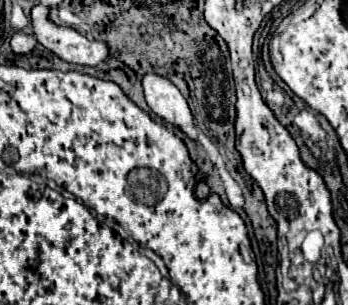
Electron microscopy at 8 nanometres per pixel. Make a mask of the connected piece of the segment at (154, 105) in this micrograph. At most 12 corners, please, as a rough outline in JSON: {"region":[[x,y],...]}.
{"region":[[143,76],[149,108],[197,138],[189,104],[171,80]]}

